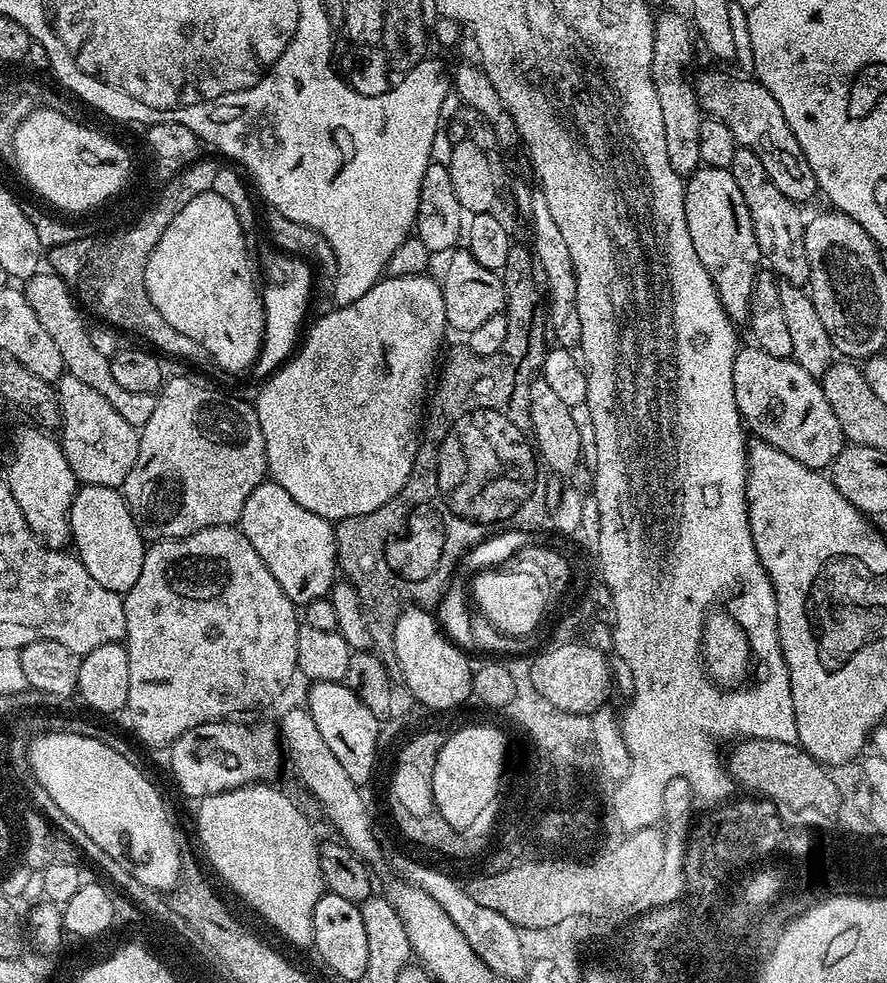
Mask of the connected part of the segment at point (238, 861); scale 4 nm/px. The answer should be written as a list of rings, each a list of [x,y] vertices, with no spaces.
[[[257,782],[247,784],[241,788],[231,788],[225,792],[219,792],[213,796],[203,797],[199,801],[200,809],[196,812],[196,836],[200,839],[200,844],[204,847],[204,852],[208,855],[208,860],[212,863],[212,868],[277,932],[280,936],[285,936],[292,944],[297,944],[300,948],[308,948],[312,943],[314,934],[314,906],[318,906],[318,898],[324,895],[326,889],[322,882],[322,866],[318,866],[318,854],[320,853],[320,844],[316,840],[316,832],[312,829],[312,824],[308,821],[308,816],[287,796],[284,792],[272,788],[271,783]]]

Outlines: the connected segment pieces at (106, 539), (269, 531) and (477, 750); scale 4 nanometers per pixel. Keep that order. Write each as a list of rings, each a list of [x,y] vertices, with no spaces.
[[[93,484],[83,485],[72,498],[68,525],[72,531],[71,543],[76,543],[75,555],[80,557],[86,570],[90,570],[90,578],[94,578],[94,582],[121,594],[138,582],[146,541],[130,514],[123,491]]]
[[[274,482],[258,485],[246,498],[238,521],[240,533],[258,550],[258,558],[266,562],[266,570],[274,574],[278,586],[292,603],[303,606],[325,599],[338,576],[336,563],[336,530],[333,521],[310,514],[306,506],[298,506],[282,486]]]
[[[472,724],[469,728],[460,728],[453,736],[449,735],[444,741],[442,750],[438,754],[438,762],[434,766],[432,775],[432,789],[434,790],[434,802],[450,822],[450,826],[461,830],[471,829],[472,823],[483,814],[484,811],[491,809],[493,803],[490,800],[492,796],[492,787],[502,779],[504,772],[504,736],[496,728],[487,728],[484,724]]]

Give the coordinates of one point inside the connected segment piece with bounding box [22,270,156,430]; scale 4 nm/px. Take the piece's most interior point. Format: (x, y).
(53, 300)

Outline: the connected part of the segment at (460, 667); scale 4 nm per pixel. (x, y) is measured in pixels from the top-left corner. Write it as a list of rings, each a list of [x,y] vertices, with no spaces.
[[[409,606],[398,618],[398,626],[394,626],[394,644],[400,651],[400,660],[404,660],[404,672],[408,681],[403,685],[412,684],[414,689],[413,701],[418,705],[421,700],[428,700],[428,704],[436,704],[441,710],[456,710],[456,700],[460,696],[472,696],[472,674],[474,664],[471,664],[469,653],[462,651],[453,644],[444,631],[441,630],[437,617],[429,609],[419,606]]]

